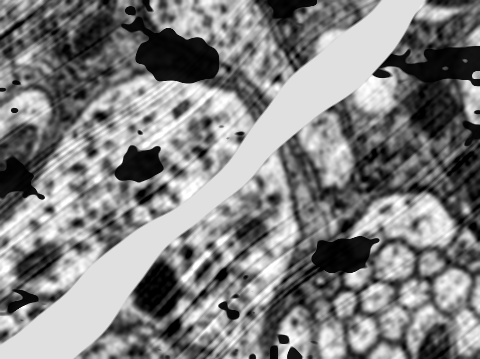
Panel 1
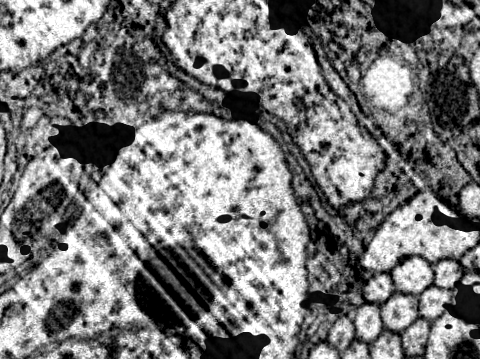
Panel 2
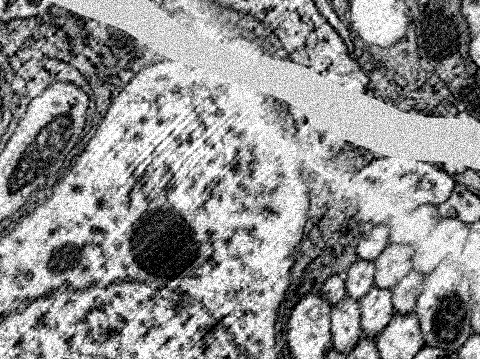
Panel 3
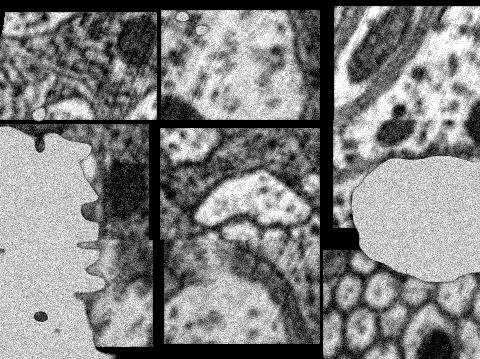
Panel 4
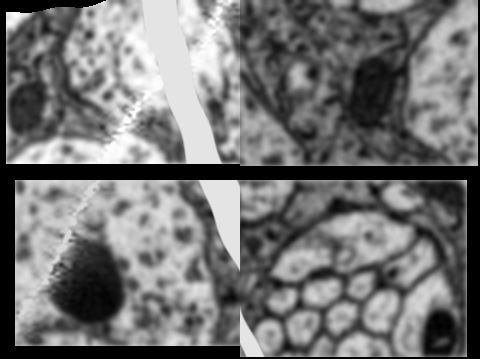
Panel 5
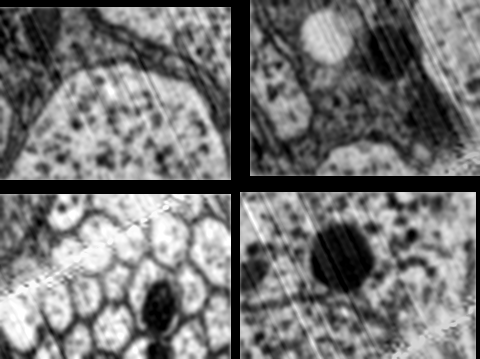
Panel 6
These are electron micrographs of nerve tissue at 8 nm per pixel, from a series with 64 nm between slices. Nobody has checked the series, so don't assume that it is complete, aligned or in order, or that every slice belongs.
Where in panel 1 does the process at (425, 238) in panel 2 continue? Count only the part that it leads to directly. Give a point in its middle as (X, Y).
(421, 219)

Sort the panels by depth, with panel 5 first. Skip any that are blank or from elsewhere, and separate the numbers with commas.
5, 2, 4, 3, 6, 1

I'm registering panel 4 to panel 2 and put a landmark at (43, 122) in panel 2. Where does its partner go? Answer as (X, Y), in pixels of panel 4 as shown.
(51, 83)

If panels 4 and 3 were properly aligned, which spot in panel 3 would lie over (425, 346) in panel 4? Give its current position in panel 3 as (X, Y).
(439, 316)

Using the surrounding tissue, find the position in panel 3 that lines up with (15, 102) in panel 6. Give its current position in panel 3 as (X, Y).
(94, 86)

